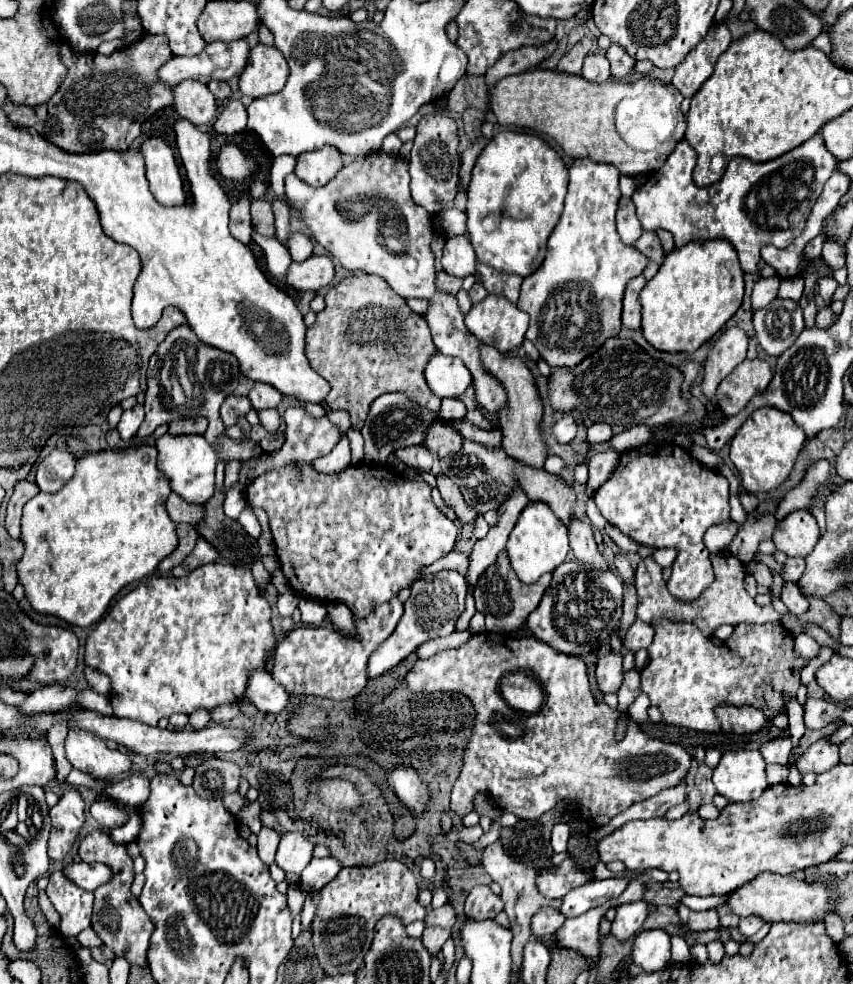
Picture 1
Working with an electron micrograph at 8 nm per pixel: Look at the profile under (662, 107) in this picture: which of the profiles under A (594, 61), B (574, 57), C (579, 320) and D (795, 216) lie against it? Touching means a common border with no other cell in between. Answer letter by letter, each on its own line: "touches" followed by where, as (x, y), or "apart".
A: touches (593, 82)
B: touches (567, 73)
C: touches (599, 162)
D: touches (666, 158)

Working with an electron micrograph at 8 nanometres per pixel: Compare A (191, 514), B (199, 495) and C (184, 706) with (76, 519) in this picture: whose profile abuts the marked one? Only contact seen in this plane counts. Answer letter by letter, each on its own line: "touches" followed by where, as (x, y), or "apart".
A: touches (167, 511)
B: touches (161, 469)
C: touches (102, 616)

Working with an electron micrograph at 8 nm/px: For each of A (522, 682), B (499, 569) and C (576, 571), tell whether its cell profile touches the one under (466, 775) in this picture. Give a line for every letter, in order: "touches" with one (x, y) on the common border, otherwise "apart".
A: touches (513, 706)
B: touches (497, 632)
C: touches (556, 648)

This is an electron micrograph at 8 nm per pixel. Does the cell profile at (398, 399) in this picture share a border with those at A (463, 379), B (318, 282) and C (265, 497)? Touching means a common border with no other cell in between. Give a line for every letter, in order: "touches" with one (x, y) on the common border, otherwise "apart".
A: touches (449, 397)
B: apart
C: touches (374, 464)

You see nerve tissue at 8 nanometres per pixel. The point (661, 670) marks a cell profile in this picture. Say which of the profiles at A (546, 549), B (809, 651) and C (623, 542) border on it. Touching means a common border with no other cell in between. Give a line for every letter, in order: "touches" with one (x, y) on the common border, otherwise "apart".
A: apart
B: touches (797, 652)
C: apart

